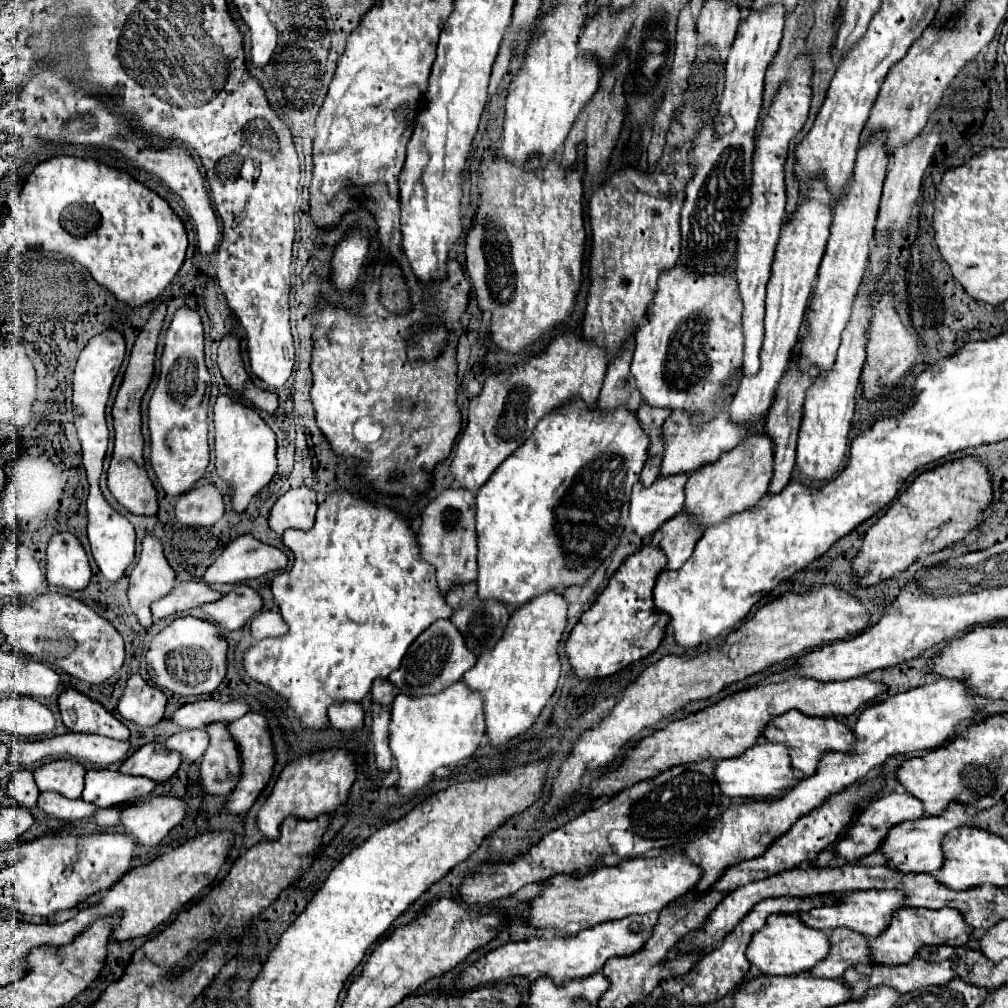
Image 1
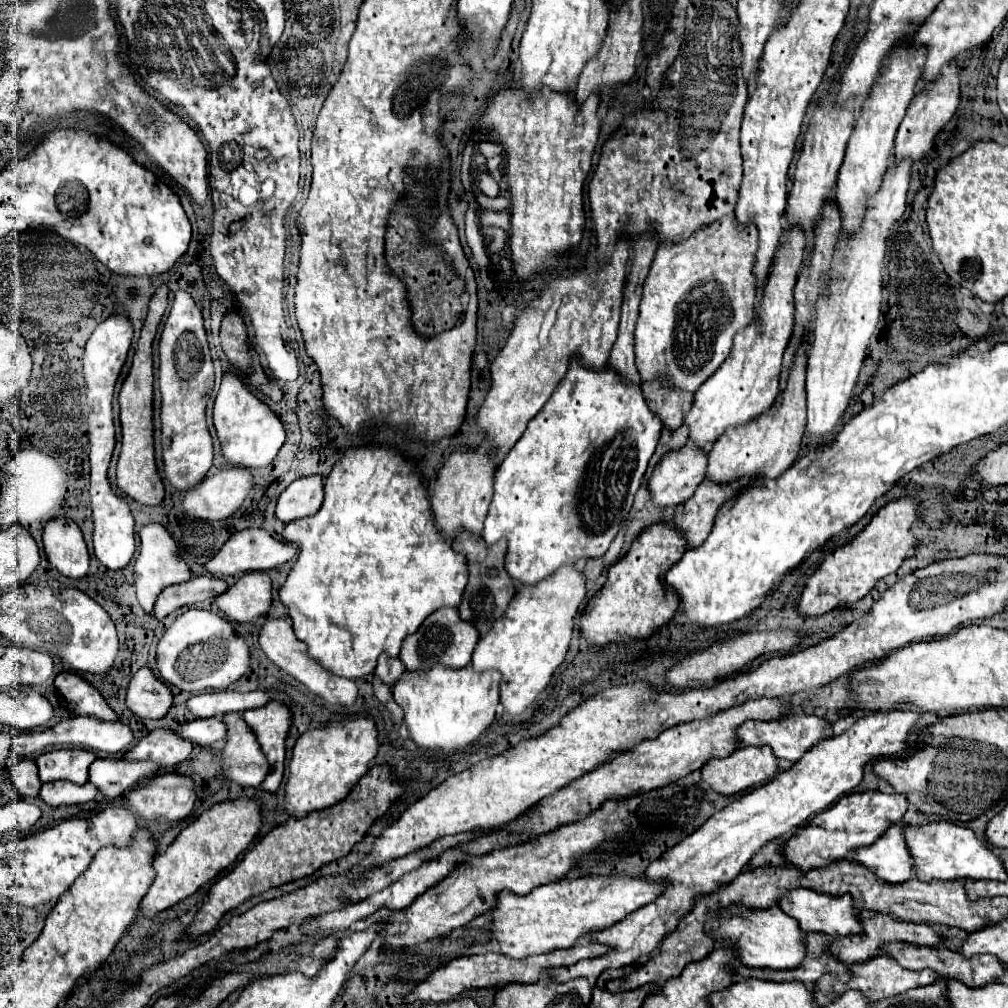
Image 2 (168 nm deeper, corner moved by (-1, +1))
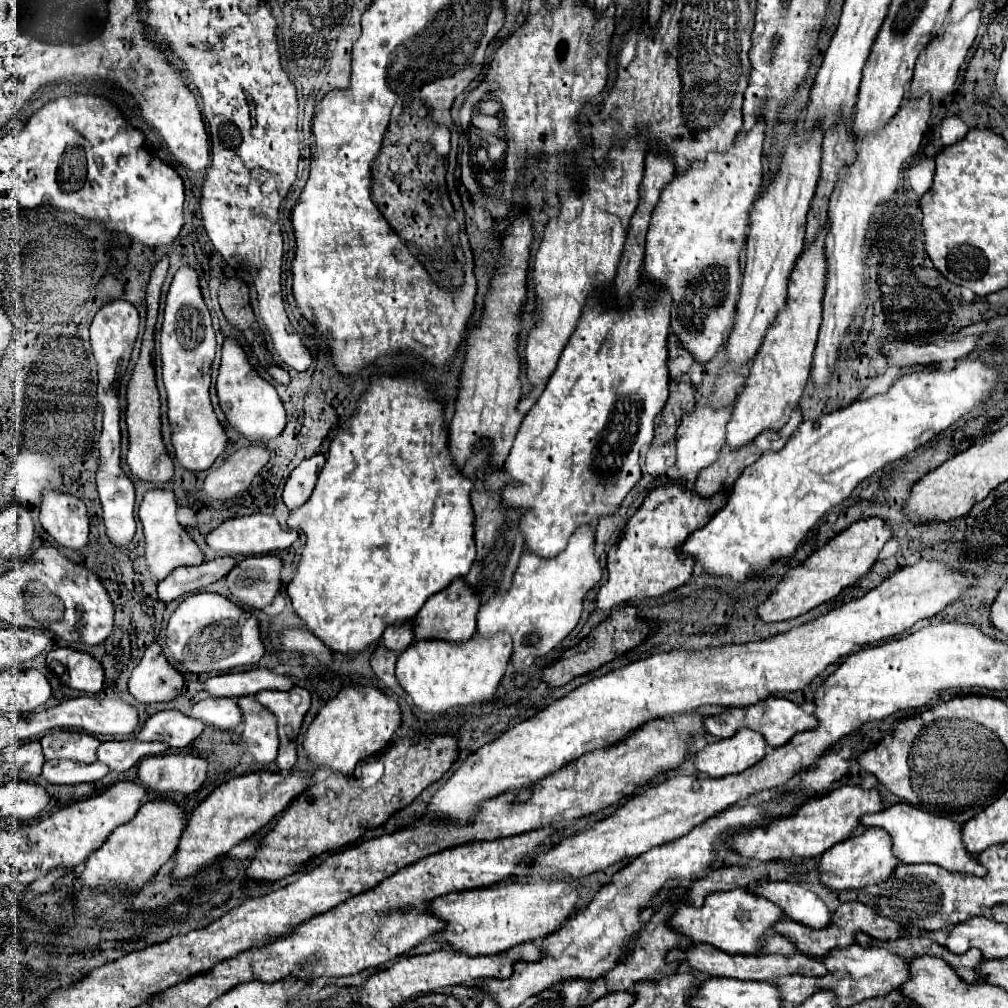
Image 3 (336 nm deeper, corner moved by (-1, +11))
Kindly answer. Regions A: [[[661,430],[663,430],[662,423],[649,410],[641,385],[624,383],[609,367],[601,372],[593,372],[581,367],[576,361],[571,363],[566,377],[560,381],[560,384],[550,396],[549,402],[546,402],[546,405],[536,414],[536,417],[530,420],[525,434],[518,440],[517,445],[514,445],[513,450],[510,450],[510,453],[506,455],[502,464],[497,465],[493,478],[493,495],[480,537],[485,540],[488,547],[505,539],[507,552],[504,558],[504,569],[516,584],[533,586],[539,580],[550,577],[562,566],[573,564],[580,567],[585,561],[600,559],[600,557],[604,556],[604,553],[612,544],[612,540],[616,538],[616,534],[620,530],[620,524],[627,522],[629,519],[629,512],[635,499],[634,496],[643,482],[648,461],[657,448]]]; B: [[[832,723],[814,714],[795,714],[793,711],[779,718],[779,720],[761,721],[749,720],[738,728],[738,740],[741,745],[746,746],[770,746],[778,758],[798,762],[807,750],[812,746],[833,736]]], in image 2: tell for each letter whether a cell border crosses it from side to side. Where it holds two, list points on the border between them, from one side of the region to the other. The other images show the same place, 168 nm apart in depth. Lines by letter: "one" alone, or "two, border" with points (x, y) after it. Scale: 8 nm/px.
A: one
B: one

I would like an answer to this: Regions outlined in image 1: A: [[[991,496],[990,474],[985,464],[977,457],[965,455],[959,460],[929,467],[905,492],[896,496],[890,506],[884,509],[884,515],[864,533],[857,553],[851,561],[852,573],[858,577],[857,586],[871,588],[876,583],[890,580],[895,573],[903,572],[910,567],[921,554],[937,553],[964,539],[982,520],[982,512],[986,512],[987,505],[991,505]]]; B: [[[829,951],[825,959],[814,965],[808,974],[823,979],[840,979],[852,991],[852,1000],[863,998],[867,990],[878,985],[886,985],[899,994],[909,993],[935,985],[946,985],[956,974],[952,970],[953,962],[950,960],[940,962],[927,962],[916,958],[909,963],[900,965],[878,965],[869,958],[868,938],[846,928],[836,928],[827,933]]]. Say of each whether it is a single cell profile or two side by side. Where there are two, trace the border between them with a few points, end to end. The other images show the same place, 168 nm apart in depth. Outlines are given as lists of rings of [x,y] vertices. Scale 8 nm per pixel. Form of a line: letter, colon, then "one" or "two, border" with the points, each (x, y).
A: one
B: two, border (874, 964), (866, 975), (859, 974), (850, 967), (840, 978)

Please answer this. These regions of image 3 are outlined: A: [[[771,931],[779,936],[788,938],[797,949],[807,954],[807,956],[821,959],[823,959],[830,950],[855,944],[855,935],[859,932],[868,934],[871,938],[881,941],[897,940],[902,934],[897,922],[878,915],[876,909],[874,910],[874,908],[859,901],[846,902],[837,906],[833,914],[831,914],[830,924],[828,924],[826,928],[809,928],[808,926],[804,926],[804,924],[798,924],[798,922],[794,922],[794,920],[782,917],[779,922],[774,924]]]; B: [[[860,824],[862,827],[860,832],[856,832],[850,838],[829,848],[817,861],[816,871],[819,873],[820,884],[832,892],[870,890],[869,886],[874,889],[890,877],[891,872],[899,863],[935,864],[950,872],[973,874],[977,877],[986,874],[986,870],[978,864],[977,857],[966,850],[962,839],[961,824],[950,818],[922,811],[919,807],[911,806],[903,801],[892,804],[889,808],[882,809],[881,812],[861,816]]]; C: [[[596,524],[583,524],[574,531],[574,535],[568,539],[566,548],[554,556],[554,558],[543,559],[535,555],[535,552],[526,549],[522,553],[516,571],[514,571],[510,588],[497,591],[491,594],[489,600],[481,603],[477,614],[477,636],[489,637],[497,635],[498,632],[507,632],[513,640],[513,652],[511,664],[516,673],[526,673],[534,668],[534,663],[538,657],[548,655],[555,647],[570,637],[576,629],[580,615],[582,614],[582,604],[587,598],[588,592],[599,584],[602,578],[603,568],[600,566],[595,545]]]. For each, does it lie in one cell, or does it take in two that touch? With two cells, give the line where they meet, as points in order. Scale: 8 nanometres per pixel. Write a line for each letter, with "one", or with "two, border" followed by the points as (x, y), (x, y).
A: one
B: two, border (862, 829), (870, 826), (880, 827), (891, 839), (892, 854), (899, 862)
C: one

